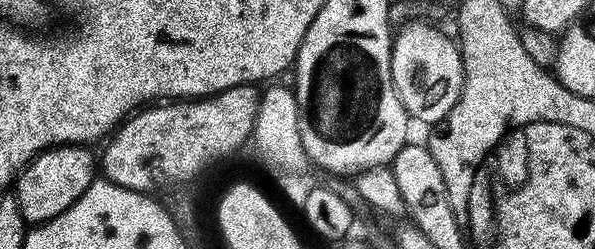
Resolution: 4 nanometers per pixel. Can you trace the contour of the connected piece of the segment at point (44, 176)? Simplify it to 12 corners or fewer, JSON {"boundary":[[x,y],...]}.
{"boundary":[[54,146],[22,169],[27,224],[52,220],[84,196],[96,154]]}

